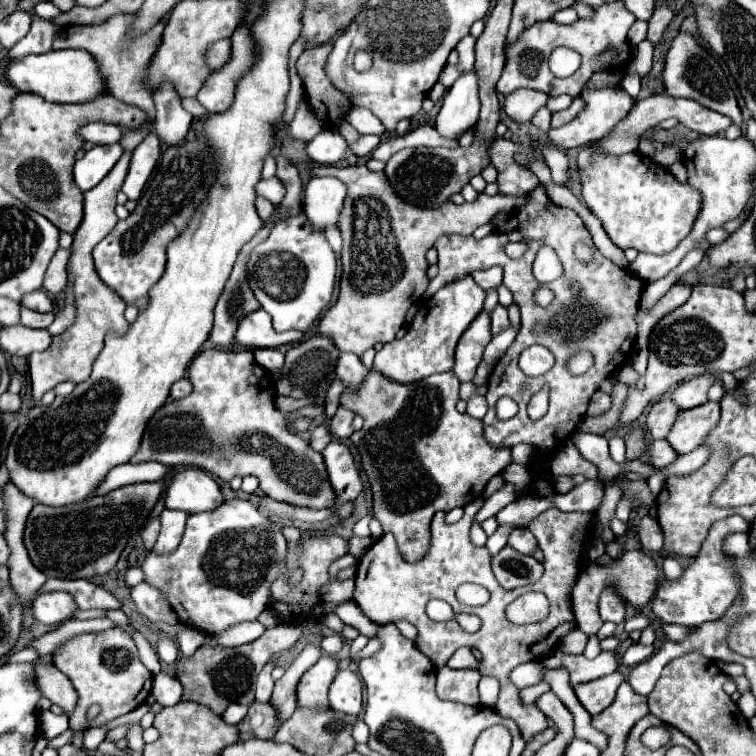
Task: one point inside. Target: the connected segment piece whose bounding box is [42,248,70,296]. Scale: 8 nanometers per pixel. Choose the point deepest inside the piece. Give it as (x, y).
(55, 280)

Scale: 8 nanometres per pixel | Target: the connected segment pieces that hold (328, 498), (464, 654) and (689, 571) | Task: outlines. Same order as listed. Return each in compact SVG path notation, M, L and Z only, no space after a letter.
M204 350L192 360L188 378L194 386L192 394L182 400L164 404L164 408L152 416L152 424L146 426L140 450L134 458L130 458L132 464L160 462L164 466L196 466L224 482L230 482L234 476L256 476L260 480L260 490L276 502L308 508L332 506L334 492L328 482L322 454L312 450L312 446L298 434L288 430L288 412L282 412L274 406L276 382L268 370L254 362L252 350Z
M458 648L448 660L450 668L478 668L478 662L470 648Z
M730 516L714 522L706 542L698 550L694 558L690 558L688 566L682 570L678 580L660 580L658 590L652 598L652 612L668 624L682 626L698 626L706 620L716 620L724 614L724 610L732 604L738 594L738 580L734 578L734 568L728 556L722 554L722 540L730 532L748 532L750 524L742 516Z

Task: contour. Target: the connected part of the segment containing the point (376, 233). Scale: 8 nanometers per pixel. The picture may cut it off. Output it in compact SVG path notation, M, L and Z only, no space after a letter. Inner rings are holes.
M354 164L354 166L344 166L344 168L314 168L312 174L328 174L328 176L336 176L340 178L346 186L348 186L348 196L344 200L344 208L340 212L338 218L338 226L342 230L342 278L340 278L340 294L334 306L330 306L318 324L320 334L332 338L334 346L340 352L354 352L356 356L360 356L362 352L366 352L368 348L372 348L376 342L392 342L396 338L396 332L402 328L404 318L408 308L418 302L428 286L428 264L426 264L426 252L434 246L436 238L442 234L472 234L478 226L488 224L498 212L512 212L518 210L520 206L524 206L526 196L504 196L504 194L496 194L496 196L488 196L488 194L478 194L478 198L470 204L454 204L452 202L444 202L442 206L432 206L432 208L420 208L414 206L402 198L398 198L394 194L394 188L390 186L388 178L384 172L372 172L368 170L366 164ZM378 200L384 204L384 210L390 218L384 220L384 212L378 212ZM354 308L368 308L368 316L360 316L358 318L358 310L356 310L356 318L354 318Z

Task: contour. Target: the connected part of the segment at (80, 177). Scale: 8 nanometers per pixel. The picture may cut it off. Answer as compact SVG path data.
M118 142L110 146L94 146L80 160L76 160L74 182L82 192L94 188L114 168L120 156L122 156L122 148Z

